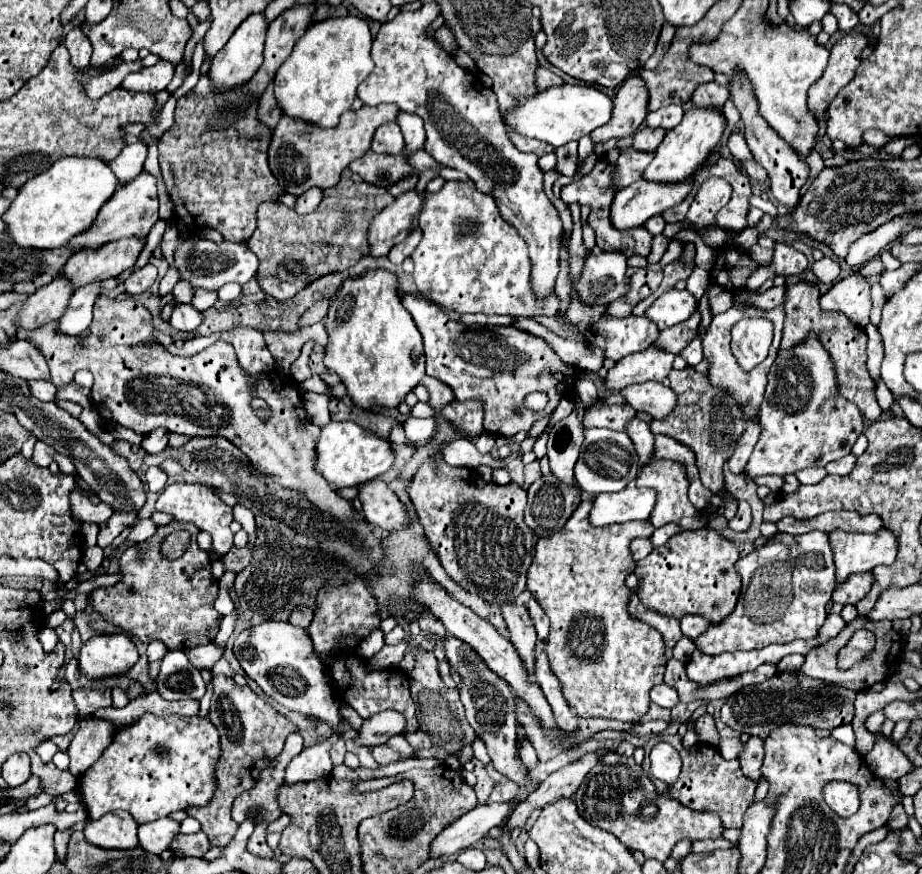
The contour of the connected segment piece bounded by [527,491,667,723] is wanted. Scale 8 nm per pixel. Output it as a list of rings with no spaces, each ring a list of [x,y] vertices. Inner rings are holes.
[[[581,493],[581,503],[567,521],[567,525],[551,535],[549,539],[539,539],[535,545],[535,559],[527,575],[527,589],[545,601],[545,613],[551,619],[549,637],[543,643],[549,667],[561,683],[565,701],[579,717],[605,717],[619,721],[637,723],[649,709],[649,689],[663,683],[663,673],[667,665],[665,645],[649,625],[631,619],[627,613],[629,589],[625,577],[633,573],[635,561],[629,553],[629,543],[635,537],[649,537],[655,527],[651,521],[629,521],[625,525],[611,523],[605,527],[595,527],[589,523],[589,513],[595,495]]]

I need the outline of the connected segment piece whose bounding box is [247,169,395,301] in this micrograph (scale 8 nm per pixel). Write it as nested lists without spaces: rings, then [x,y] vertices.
[[[345,169],[341,181],[333,187],[333,197],[327,195],[321,209],[311,215],[297,215],[283,203],[263,205],[263,209],[259,209],[259,225],[247,241],[247,247],[259,257],[257,281],[261,289],[277,301],[287,301],[315,279],[347,271],[361,257],[371,255],[367,241],[369,225],[375,215],[393,201],[393,195],[385,187],[371,185]]]

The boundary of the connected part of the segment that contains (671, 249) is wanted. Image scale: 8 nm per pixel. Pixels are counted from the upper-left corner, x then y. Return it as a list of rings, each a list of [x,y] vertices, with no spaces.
[[[672,240],[668,244],[667,251],[658,263],[648,263],[647,268],[653,271],[663,271],[665,266],[677,259],[682,252],[682,243],[679,240]]]

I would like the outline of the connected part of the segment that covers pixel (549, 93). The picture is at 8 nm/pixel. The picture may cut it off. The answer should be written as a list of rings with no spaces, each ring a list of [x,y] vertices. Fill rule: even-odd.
[[[561,85],[551,87],[537,97],[523,99],[519,107],[515,107],[507,115],[507,123],[517,129],[517,133],[533,139],[541,139],[551,143],[553,147],[561,147],[569,141],[577,141],[583,135],[591,133],[593,129],[605,125],[613,115],[613,99],[599,91],[597,87],[589,85]]]

